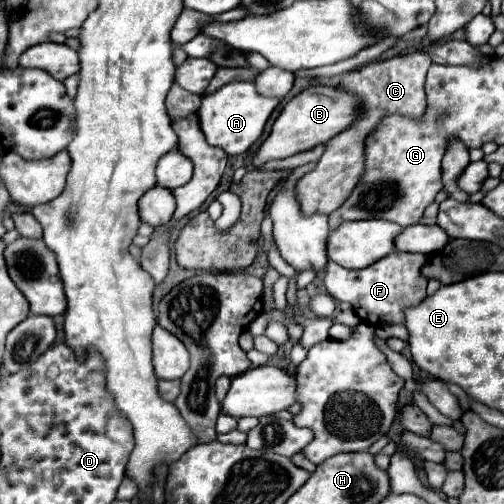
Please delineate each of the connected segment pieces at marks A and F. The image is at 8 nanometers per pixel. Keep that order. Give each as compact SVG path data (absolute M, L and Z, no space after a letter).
M230 82L222 86L218 92L202 96L202 104L196 116L200 122L200 130L206 136L206 142L234 156L234 154L246 152L262 136L264 124L276 106L278 106L278 100L260 96L256 92L254 82Z
M392 252L386 258L362 270L348 270L330 260L324 270L324 286L332 298L348 302L360 320L368 318L364 322L376 328L386 324L402 324L404 308L416 306L426 296L428 278L422 274L424 264L426 264L424 254L408 254L408 252Z

